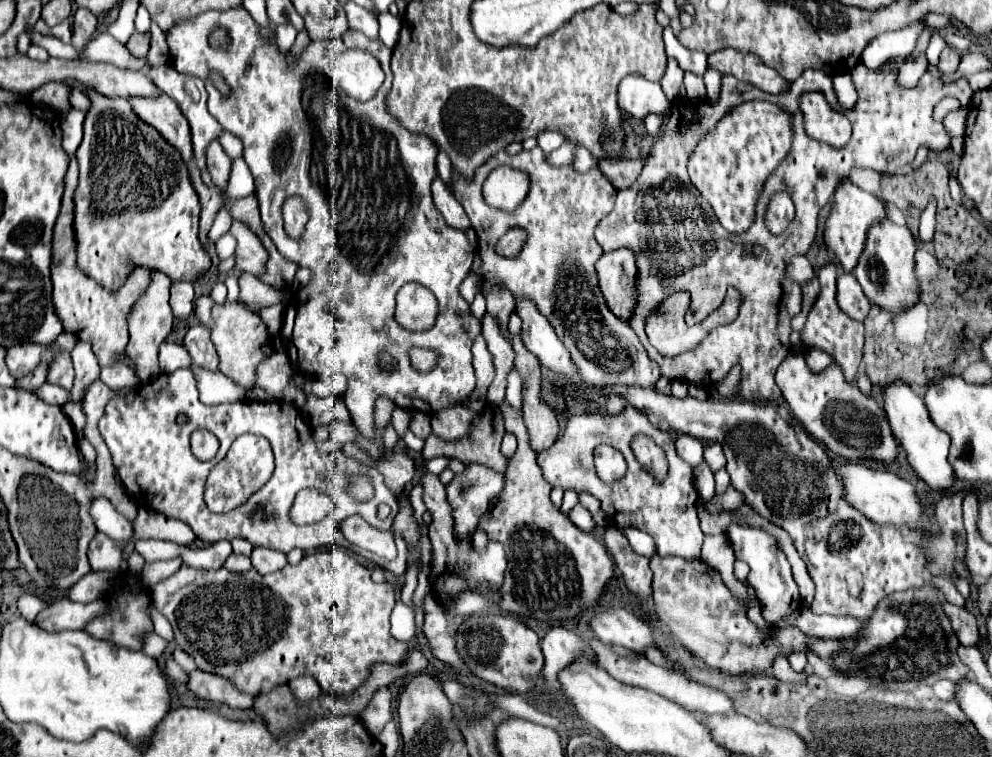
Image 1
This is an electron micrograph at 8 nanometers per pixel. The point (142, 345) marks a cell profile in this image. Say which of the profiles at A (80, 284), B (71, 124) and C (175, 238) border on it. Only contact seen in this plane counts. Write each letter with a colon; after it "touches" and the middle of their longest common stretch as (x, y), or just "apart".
A: touches (127, 324)
B: apart
C: touches (163, 273)

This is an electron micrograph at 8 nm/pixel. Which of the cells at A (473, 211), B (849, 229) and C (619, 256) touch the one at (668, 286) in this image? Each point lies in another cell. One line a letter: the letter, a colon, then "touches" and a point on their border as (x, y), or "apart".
A: touches (645, 348)
B: touches (836, 187)
C: touches (635, 298)

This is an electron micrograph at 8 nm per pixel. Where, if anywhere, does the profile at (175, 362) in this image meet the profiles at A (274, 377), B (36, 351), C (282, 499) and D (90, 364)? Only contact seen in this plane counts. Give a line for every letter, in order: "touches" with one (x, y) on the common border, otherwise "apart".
A: apart
B: apart
C: touches (175, 370)
D: apart

